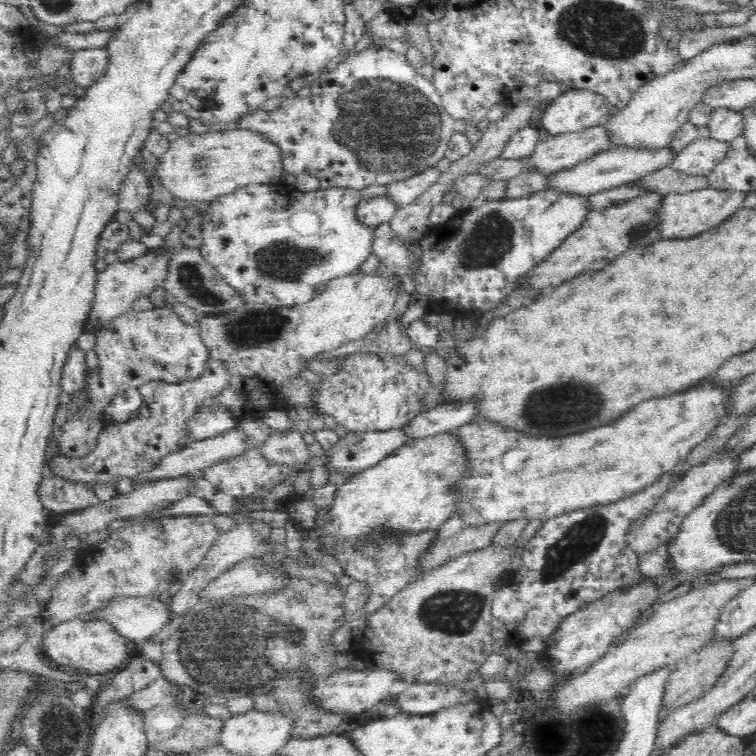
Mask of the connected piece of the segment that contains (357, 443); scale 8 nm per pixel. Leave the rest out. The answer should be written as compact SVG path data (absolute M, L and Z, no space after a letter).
M402 429L348 433L328 448L328 478L330 473L350 476L362 472L384 460L384 457L392 454L407 441Z

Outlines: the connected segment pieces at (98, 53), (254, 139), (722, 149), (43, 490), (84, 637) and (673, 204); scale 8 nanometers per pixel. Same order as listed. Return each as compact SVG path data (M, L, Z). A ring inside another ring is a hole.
M103 48L79 50L73 53L71 60L71 73L77 91L86 90L98 77L104 73L108 64L108 51Z
M195 129L188 135L179 136L169 143L168 150L157 161L153 169L153 175L158 176L158 181L162 183L168 192L176 198L179 204L190 204L198 200L216 200L219 196L228 194L246 184L277 184L282 176L282 155L276 144L264 138L264 135L256 134L256 131L245 131L233 129L221 132L207 132Z
M699 136L676 154L672 168L692 176L707 177L736 144Z
M47 474L39 484L41 503L51 515L61 512L79 512L94 505L99 505L94 489L83 482L72 482L65 478Z
M75 618L47 628L42 648L52 665L64 664L82 670L85 676L117 672L134 658L135 653L128 648L130 640L122 636L108 622L94 618Z
M712 187L663 195L663 206L659 208L659 216L664 216L664 220L662 220L664 228L661 228L662 236L664 238L688 238L702 230L716 228L742 206L746 196L747 192L725 191Z

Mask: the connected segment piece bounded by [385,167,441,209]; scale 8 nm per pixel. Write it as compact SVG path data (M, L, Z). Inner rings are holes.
M437 167L427 168L420 174L408 177L395 183L387 184L386 198L396 204L396 208L404 208L412 204L424 191L428 190L440 178Z

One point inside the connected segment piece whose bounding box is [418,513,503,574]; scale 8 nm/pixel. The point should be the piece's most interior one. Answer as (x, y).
(454, 537)

